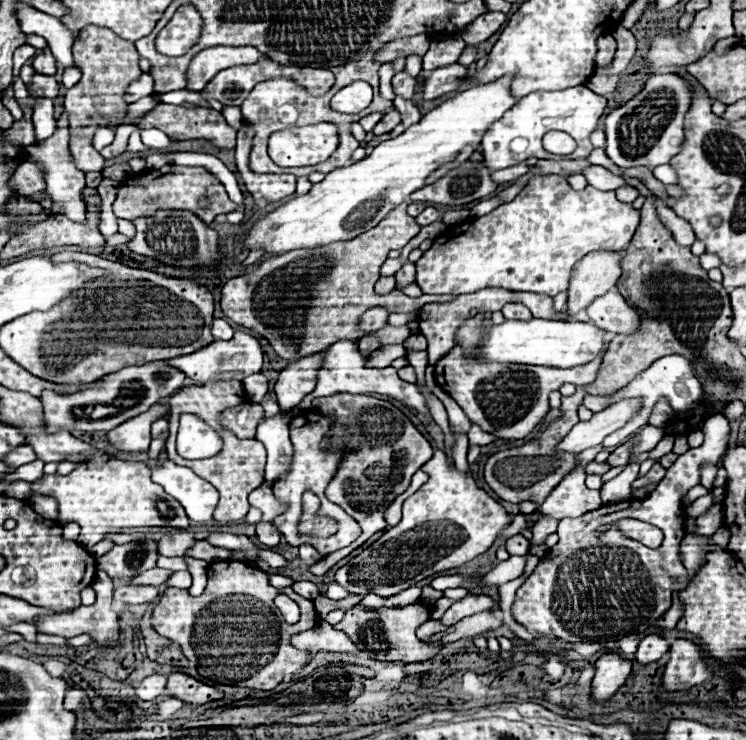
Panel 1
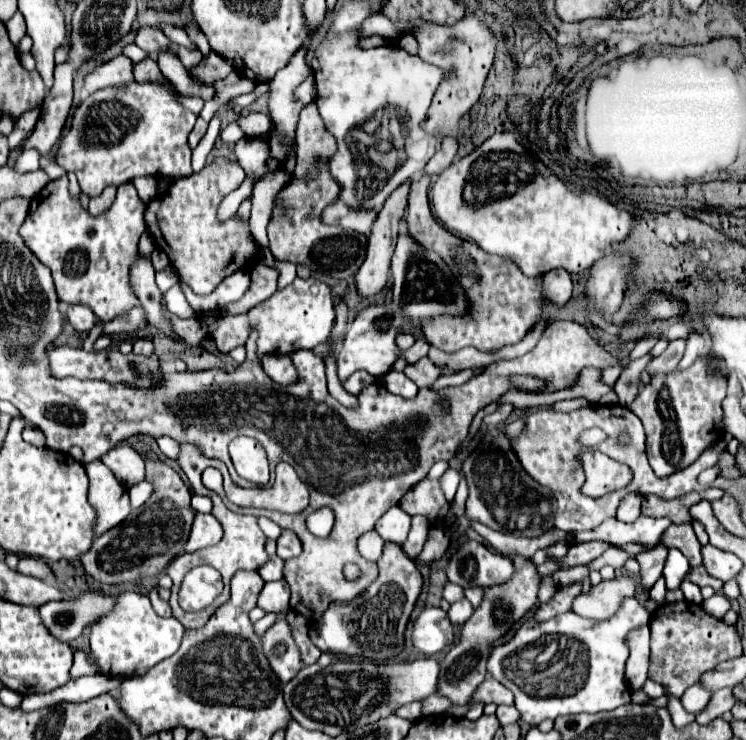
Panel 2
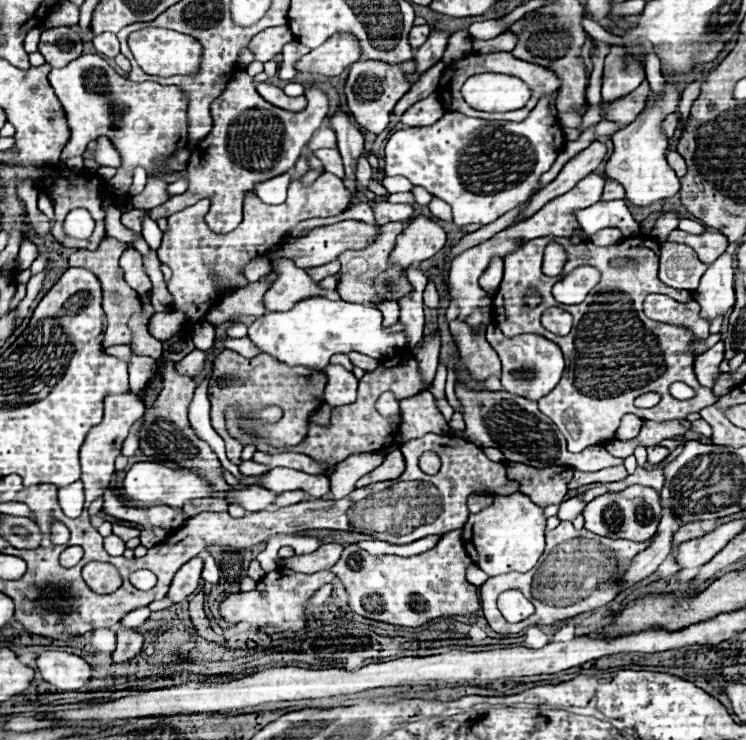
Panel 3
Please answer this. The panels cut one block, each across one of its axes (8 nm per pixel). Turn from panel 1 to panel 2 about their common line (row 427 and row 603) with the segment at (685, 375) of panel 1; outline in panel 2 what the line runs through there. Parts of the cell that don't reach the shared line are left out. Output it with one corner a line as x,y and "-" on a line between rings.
626,600
612,618
602,622
576,616
574,612
560,614
548,622
528,620
518,628
516,636
508,644
492,650
492,656
488,660
488,672
500,684
512,690
516,698
514,706
520,710
522,720
528,724
540,724
546,718
556,720
558,716
566,714
580,714
580,712
596,714
604,710
614,710
630,702
630,688
624,682
624,664
630,654
626,638
634,628
646,626
648,620
650,620
648,608
644,608
644,604
638,600

